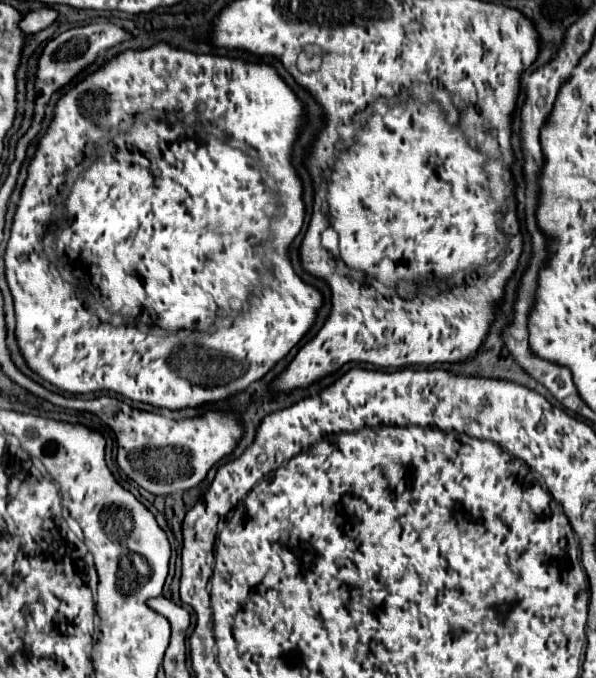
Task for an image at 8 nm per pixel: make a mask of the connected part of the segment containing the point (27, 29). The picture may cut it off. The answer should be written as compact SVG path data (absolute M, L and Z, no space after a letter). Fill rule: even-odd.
M39 8L39 10L31 10L29 14L25 14L19 22L19 28L23 30L23 34L35 34L43 28L47 28L53 20L57 18L57 12L51 8Z

